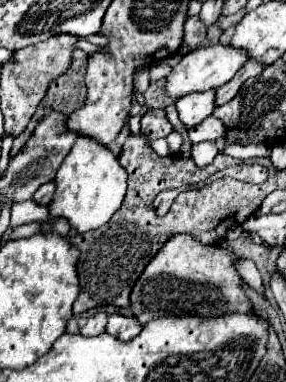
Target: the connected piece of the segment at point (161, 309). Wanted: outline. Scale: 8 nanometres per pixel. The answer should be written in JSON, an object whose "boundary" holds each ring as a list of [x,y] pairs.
{"boundary":[[[175,234],[145,266],[131,290],[129,310],[143,324],[161,316],[221,316],[229,312],[249,312],[251,302],[241,290],[241,276],[233,268],[235,256],[219,246],[205,246],[189,234]]]}

